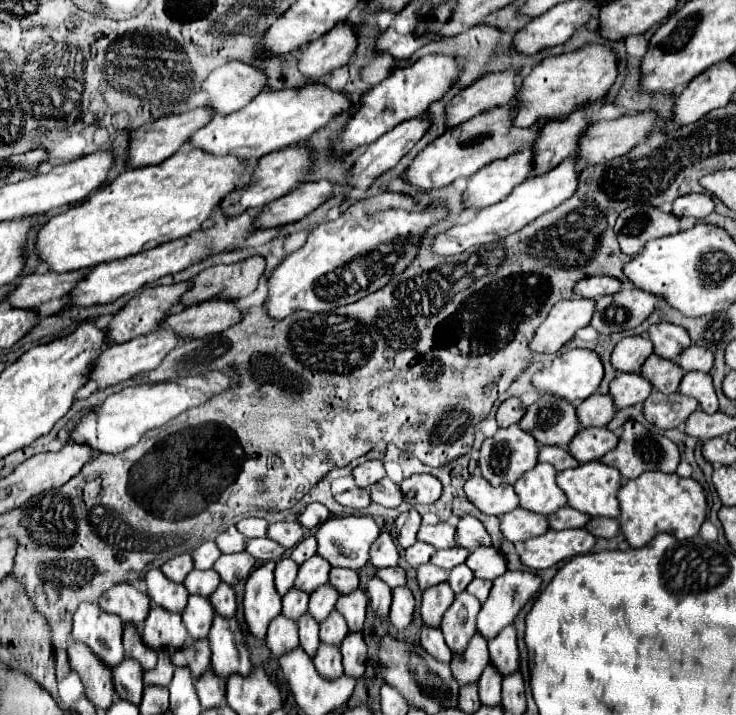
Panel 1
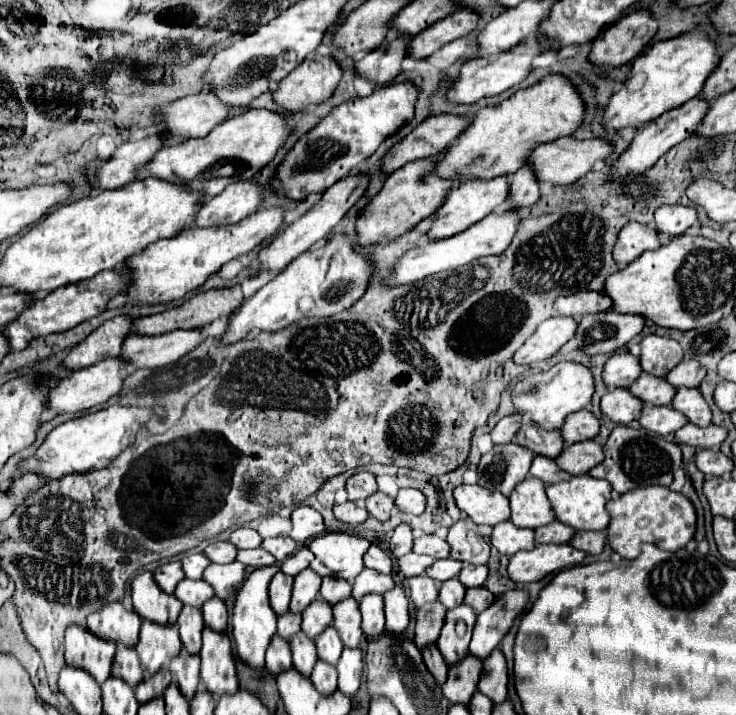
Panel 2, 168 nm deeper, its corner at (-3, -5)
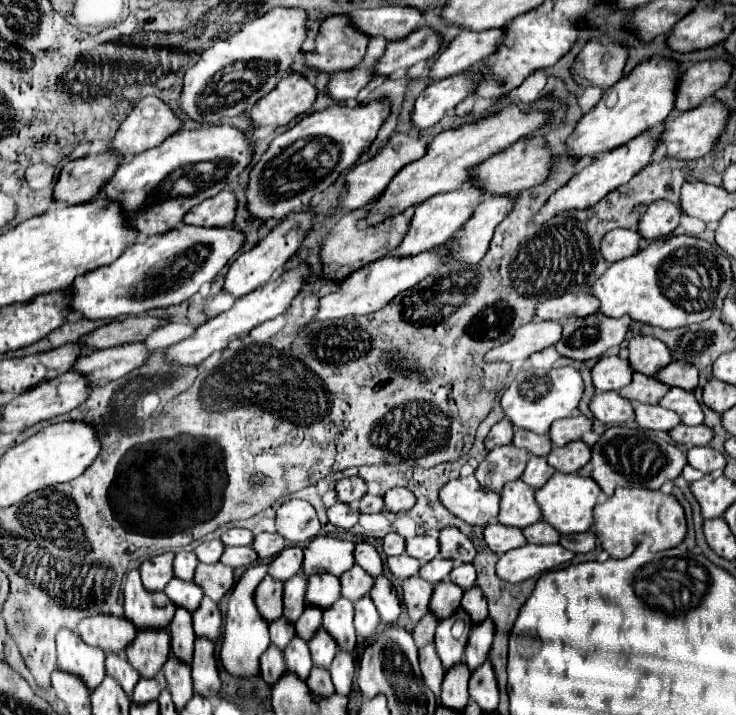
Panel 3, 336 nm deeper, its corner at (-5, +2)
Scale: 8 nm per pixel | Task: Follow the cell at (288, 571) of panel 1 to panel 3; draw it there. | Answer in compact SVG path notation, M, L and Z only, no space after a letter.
M266 576L260 582L260 586L256 588L258 610L264 618L268 618L268 622L274 622L276 618L282 616L282 612L284 612L282 596L284 596L284 582L280 582L272 576Z

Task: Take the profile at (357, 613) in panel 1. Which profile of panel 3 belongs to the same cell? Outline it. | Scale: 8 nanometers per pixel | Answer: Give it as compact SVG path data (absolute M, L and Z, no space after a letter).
M346 598L336 600L330 608L324 610L322 628L332 634L340 650L354 652L356 648L356 630L354 630L354 604Z

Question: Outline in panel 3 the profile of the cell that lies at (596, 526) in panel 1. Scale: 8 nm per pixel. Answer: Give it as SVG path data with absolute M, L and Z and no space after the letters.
M592 530L584 534L568 534L562 536L558 544L572 552L592 552L596 548L596 534Z

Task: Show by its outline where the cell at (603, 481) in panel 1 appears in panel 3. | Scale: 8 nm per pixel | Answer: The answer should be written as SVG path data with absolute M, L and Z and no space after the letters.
M576 472L572 474L554 474L540 490L536 490L536 500L542 508L542 518L556 526L562 534L576 534L576 532L588 532L594 526L594 506L600 498L602 490L600 486L586 476L580 476Z

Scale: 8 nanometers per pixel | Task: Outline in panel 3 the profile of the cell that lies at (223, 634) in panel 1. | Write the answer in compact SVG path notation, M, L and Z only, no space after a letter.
M208 638L196 640L194 660L192 660L192 678L194 678L194 690L202 696L214 696L222 688L214 642Z

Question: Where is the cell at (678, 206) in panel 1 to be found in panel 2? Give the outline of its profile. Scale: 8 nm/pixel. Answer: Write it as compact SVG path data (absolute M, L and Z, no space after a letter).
M664 205L656 209L654 221L658 233L678 237L696 221L696 211L692 207L682 207L682 205L674 205L674 207Z

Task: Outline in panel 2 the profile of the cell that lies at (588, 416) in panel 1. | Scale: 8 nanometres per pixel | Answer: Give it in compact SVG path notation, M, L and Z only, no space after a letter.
M582 409L582 411L566 417L566 421L560 429L566 445L586 441L586 439L594 439L598 435L598 431L600 431L600 421L588 409Z

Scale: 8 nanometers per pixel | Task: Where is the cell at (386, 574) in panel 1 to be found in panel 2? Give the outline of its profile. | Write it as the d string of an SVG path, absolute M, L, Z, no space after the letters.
M364 569L352 583L352 595L356 601L360 601L364 595L370 593L384 595L392 587L394 587L392 575L382 575L382 573L374 573L372 569Z

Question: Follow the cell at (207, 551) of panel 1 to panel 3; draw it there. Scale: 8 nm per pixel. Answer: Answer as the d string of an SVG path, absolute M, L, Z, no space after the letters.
M192 550L188 552L178 552L176 554L176 562L174 562L174 572L178 578L184 578L184 580L192 580L194 578L194 572L196 572L196 566L198 566L198 558Z

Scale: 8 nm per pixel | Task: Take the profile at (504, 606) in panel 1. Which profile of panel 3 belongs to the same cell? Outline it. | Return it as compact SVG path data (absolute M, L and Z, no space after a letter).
M490 618L472 626L472 634L468 638L468 646L466 646L466 654L464 654L464 662L468 664L470 670L474 670L476 666L480 666L488 660L488 652L490 652L494 634L496 634L496 626Z

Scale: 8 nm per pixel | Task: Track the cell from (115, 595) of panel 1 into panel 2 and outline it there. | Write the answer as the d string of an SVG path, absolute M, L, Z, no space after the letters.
M110 603L102 611L92 613L86 621L86 629L96 633L96 637L124 643L126 647L134 647L138 643L140 625L142 619L138 613L134 613L134 609L124 603Z

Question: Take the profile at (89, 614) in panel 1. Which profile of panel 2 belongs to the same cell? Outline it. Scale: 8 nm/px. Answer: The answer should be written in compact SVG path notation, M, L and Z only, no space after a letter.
M70 625L66 629L66 665L84 669L96 679L98 685L102 685L110 677L114 653L114 641L104 641L78 625Z

